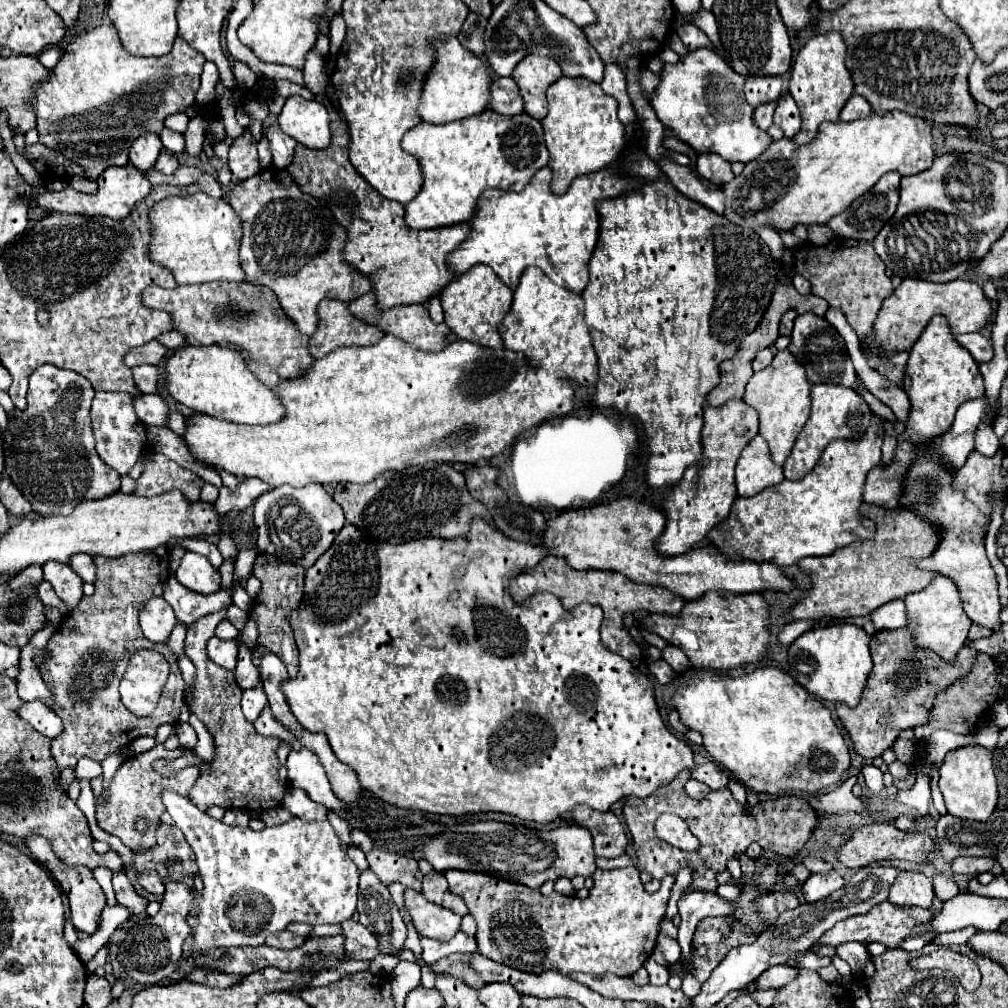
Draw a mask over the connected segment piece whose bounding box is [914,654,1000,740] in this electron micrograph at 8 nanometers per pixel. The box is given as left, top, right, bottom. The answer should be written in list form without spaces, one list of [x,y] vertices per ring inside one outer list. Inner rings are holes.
[[[976,654],[972,670],[936,696],[936,704],[930,712],[930,722],[916,726],[914,734],[918,740],[928,740],[930,734],[938,728],[956,734],[968,734],[970,726],[974,728],[974,724],[980,720],[980,714],[984,712],[988,714],[998,700],[1000,700],[1000,684],[996,682],[996,662],[988,654]]]

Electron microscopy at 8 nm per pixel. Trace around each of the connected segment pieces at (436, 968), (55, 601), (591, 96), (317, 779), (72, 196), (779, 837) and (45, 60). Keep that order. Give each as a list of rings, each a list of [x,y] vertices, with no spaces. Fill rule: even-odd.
[[[452,954],[448,958],[442,958],[434,964],[430,964],[430,970],[434,974],[446,974],[446,976],[454,976],[458,980],[464,980],[470,988],[482,988],[484,982],[468,966],[468,962],[470,962],[470,954]]]
[[[42,580],[42,582],[36,586],[36,592],[40,594],[40,598],[42,598],[42,602],[44,602],[46,606],[54,606],[54,608],[58,608],[62,614],[70,612],[70,608],[68,608],[68,606],[54,594],[52,586],[50,586],[46,580]]]
[[[562,76],[548,88],[548,114],[542,120],[550,152],[552,192],[564,194],[576,176],[608,168],[624,146],[624,124],[618,120],[618,102],[586,78]]]
[[[302,748],[302,750],[292,750],[288,760],[288,782],[292,788],[302,788],[310,800],[326,806],[328,810],[332,810],[334,814],[338,814],[342,820],[348,822],[346,812],[342,810],[342,802],[334,796],[330,782],[324,774],[324,768],[320,766],[318,758],[314,752]]]
[[[132,164],[128,166],[112,166],[108,170],[104,170],[100,174],[100,186],[96,190],[96,194],[80,194],[76,192],[74,188],[64,188],[60,192],[54,192],[54,190],[46,190],[42,194],[36,196],[36,204],[44,210],[44,212],[60,212],[60,214],[82,214],[82,216],[108,216],[108,218],[126,218],[130,214],[130,210],[134,208],[136,202],[140,202],[142,198],[146,198],[152,190],[152,184],[148,182],[148,178],[132,168]]]
[[[682,770],[674,782],[656,790],[650,798],[642,800],[636,796],[628,796],[624,802],[624,820],[632,834],[632,844],[638,856],[638,870],[648,872],[652,878],[662,880],[664,876],[676,876],[682,868],[692,868],[692,884],[684,890],[688,892],[716,892],[716,872],[726,870],[726,864],[736,854],[742,854],[752,842],[758,842],[764,850],[772,850],[784,858],[794,858],[806,840],[810,838],[812,828],[816,826],[816,812],[814,808],[798,798],[798,796],[778,796],[774,800],[758,802],[756,806],[740,806],[728,788],[712,790],[704,800],[692,800],[684,792],[684,780],[688,780],[688,770]],[[662,812],[678,814],[688,826],[690,832],[700,840],[700,848],[694,852],[684,852],[662,842],[654,832],[656,816]]]
[[[46,48],[44,52],[40,52],[38,56],[38,62],[44,66],[44,68],[54,68],[56,62],[62,58],[62,48]]]

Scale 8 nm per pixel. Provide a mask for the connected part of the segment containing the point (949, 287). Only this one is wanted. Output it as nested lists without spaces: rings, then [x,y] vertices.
[[[904,278],[902,284],[892,292],[892,296],[888,296],[878,312],[876,324],[874,324],[874,332],[872,336],[866,336],[860,342],[862,352],[884,352],[884,360],[890,360],[896,352],[908,350],[918,336],[922,334],[922,330],[926,328],[926,324],[930,322],[932,316],[946,316],[950,332],[954,334],[964,334],[964,332],[978,332],[988,324],[988,318],[992,314],[992,306],[988,302],[988,298],[984,296],[982,288],[976,282],[968,282],[968,280],[952,280],[946,284],[936,284],[936,282],[928,282],[928,280],[914,280],[914,278]]]

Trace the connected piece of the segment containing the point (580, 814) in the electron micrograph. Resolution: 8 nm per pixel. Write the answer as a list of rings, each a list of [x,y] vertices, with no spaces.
[[[580,804],[572,810],[572,816],[578,826],[586,826],[590,830],[590,834],[594,838],[596,856],[616,858],[616,856],[624,854],[628,838],[626,838],[626,832],[624,832],[620,820],[612,812],[600,814],[600,812]]]

